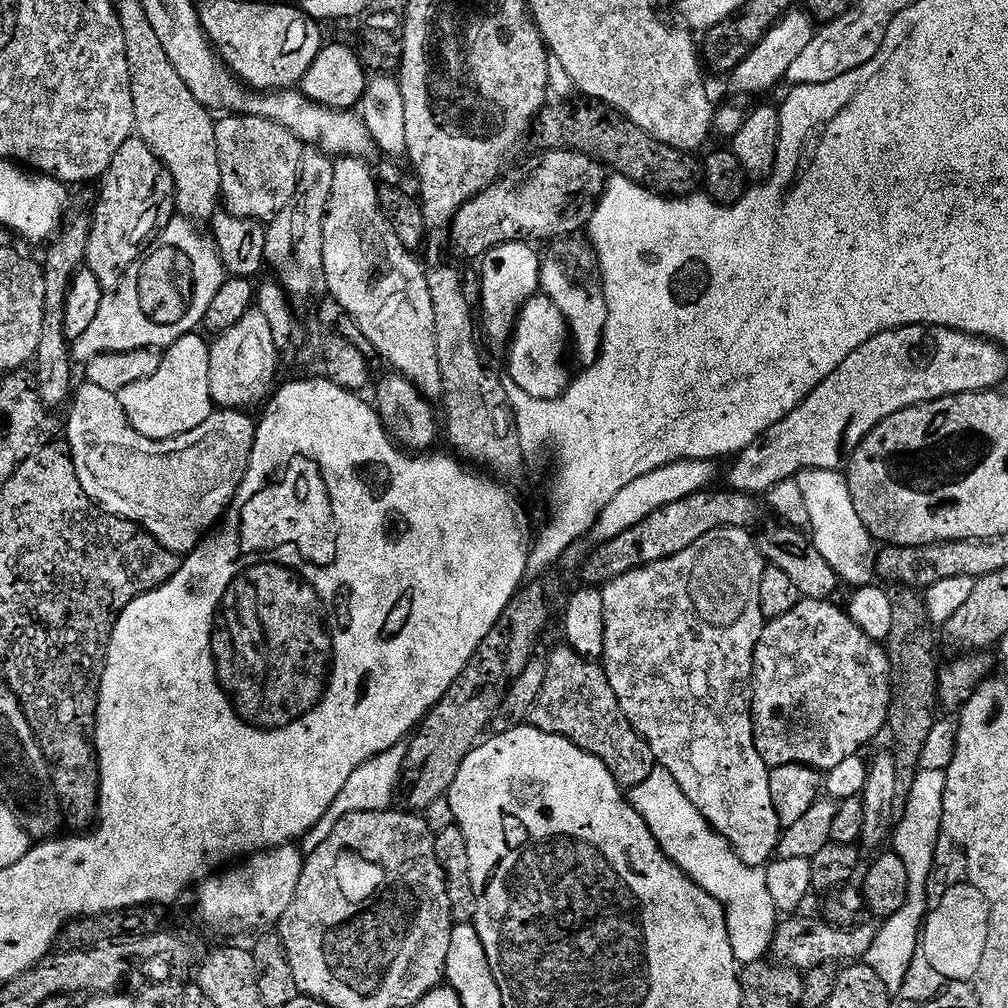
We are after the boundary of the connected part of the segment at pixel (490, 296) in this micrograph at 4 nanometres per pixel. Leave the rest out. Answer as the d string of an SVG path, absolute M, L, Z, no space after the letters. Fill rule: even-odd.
M524 242L503 244L492 248L482 258L484 269L480 272L480 304L484 307L482 328L492 340L507 341L514 332L514 321L530 297L540 288L541 257L536 257L535 247Z

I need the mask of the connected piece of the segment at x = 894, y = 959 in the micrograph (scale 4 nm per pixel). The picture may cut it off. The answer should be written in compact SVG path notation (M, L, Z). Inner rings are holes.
M924 770L916 773L914 790L908 799L908 808L894 828L894 851L906 862L906 874L910 878L908 901L898 914L887 917L879 925L879 932L866 957L866 962L882 978L890 994L899 992L908 980L908 971L920 947L920 934L929 911L930 881L932 864L936 860L936 843L940 841L940 813L944 806L944 787L946 775L938 770ZM904 820L904 821L903 821Z

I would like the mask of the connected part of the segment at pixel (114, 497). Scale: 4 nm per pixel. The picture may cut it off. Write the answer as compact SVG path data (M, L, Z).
M89 382L82 384L81 388L79 385L75 389L74 395L70 400L70 407L67 409L67 412L69 412L68 441L66 441L66 447L74 462L74 470L78 474L78 482L82 486L82 490L96 504L100 505L105 512L111 512L113 516L121 516L124 520L139 524L145 532L152 535L166 550L177 554L193 552L200 545L200 541L205 539L221 523L226 509L236 497L236 491L240 489L240 484L244 481L245 474L248 473L248 463L250 462L250 454L256 437L257 421L255 419L251 420L248 417L249 413L244 410L216 410L213 411L210 418L206 418L206 422L202 422L202 426L198 426L186 434L175 436L169 440L151 440L142 434L138 434L138 430L134 430L134 426L128 421L126 414L122 410L122 402L117 393L110 390L102 390L101 387Z

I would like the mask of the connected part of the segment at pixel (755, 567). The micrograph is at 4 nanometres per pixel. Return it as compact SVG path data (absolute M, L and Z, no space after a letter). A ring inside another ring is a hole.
M715 528L710 534L698 538L694 546L682 550L676 556L666 558L662 562L654 562L642 566L638 570L630 570L610 583L603 585L602 606L604 607L604 655L602 667L610 686L614 686L614 694L622 706L622 714L630 722L630 726L650 746L657 765L664 768L678 782L682 794L690 798L690 802L700 811L702 818L708 820L712 827L736 851L738 858L751 868L767 865L777 855L782 829L780 819L774 810L774 798L770 798L769 766L762 762L756 749L752 733L752 698L749 695L752 687L752 663L760 635L765 626L762 606L758 598L758 590L762 590L762 574L766 561L756 548L753 533L746 528Z

